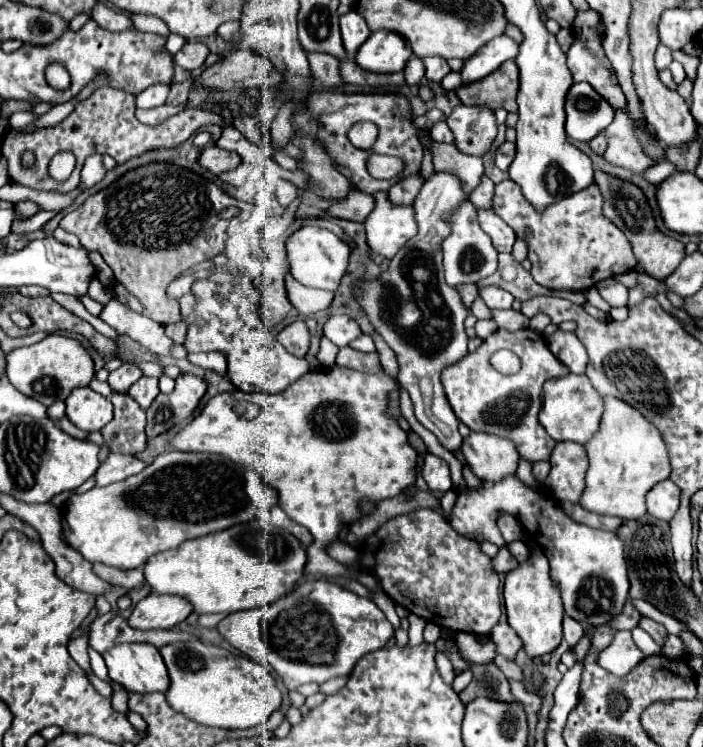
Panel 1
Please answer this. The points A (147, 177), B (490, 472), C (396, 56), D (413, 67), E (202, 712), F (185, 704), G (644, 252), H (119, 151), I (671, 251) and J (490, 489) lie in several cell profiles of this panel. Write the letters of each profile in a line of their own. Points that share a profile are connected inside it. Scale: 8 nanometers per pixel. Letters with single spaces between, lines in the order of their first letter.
A
B
C
D
E F
G I
H
J

